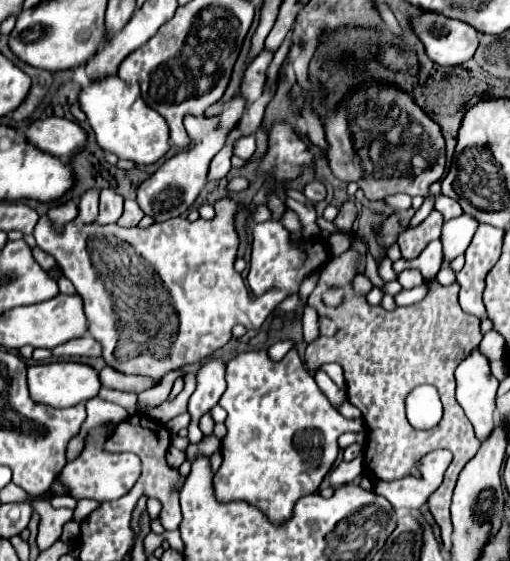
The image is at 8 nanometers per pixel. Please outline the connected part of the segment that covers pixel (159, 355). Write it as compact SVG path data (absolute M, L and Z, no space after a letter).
M223 196L215 202L215 218L211 220L199 218L189 222L185 216L177 216L165 222L155 222L149 228L121 228L119 224L89 224L79 228L75 222L69 222L61 236L53 232L49 218L43 216L39 218L33 236L37 246L55 258L64 276L73 282L77 292L81 292L89 334L101 342L105 362L125 374L141 374L161 380L167 372L199 362L225 346L237 324L243 324L247 330L259 330L271 312L289 296L284 290L270 290L259 298L249 298L241 274L233 268L239 248L239 234L235 228L239 208L239 200Z

